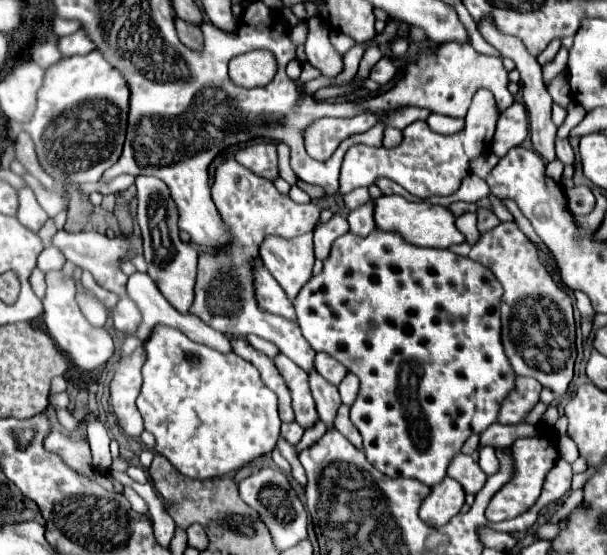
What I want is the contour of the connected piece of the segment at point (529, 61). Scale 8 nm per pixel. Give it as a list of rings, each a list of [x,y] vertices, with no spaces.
[[[483,18],[479,24],[477,24],[479,32],[483,34],[483,38],[495,46],[501,56],[505,58],[511,58],[515,62],[515,68],[521,72],[521,84],[523,84],[523,102],[527,106],[527,112],[529,112],[529,136],[531,136],[531,142],[533,142],[533,148],[535,152],[539,152],[547,162],[555,160],[555,132],[557,132],[557,126],[551,122],[551,96],[543,84],[543,72],[535,60],[535,56],[531,56],[527,52],[527,48],[523,48],[523,44],[519,44],[519,40],[515,40],[513,36],[503,36],[499,34],[499,30],[491,24],[491,18]]]

